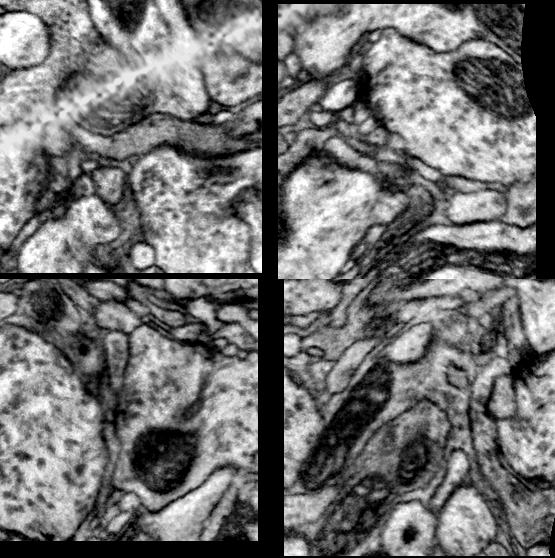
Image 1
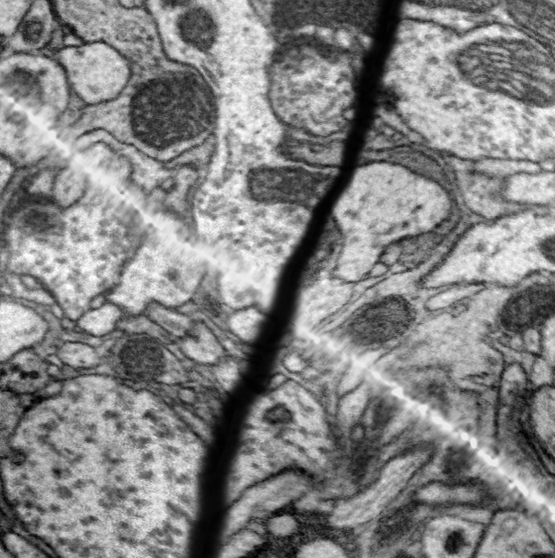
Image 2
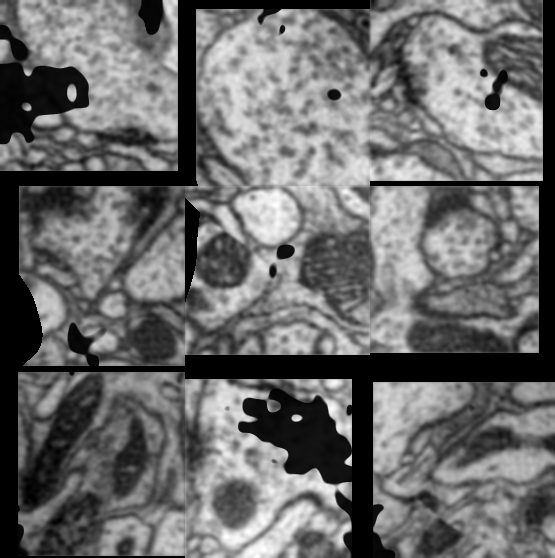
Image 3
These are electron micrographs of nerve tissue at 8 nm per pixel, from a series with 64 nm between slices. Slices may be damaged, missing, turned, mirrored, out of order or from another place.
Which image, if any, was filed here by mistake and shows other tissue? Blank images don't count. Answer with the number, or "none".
none

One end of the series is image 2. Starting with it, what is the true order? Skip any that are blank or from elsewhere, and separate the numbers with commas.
2, 3, 1

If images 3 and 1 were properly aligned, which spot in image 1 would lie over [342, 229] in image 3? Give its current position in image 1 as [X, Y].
[96, 58]

